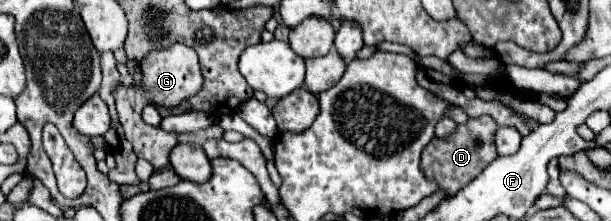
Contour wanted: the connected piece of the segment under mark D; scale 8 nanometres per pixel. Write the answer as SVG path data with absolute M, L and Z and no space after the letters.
M480 116L476 120L468 120L456 128L456 136L448 136L444 140L432 138L430 144L422 152L422 170L428 178L436 178L438 186L450 194L464 188L464 184L472 182L498 154L494 146L496 122L490 116Z

